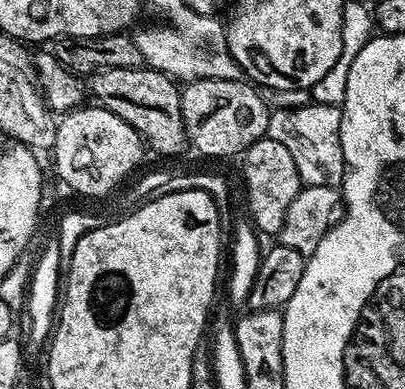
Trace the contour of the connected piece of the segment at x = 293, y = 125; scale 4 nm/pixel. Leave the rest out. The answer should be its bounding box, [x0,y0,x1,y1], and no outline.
[268,101,345,188]

